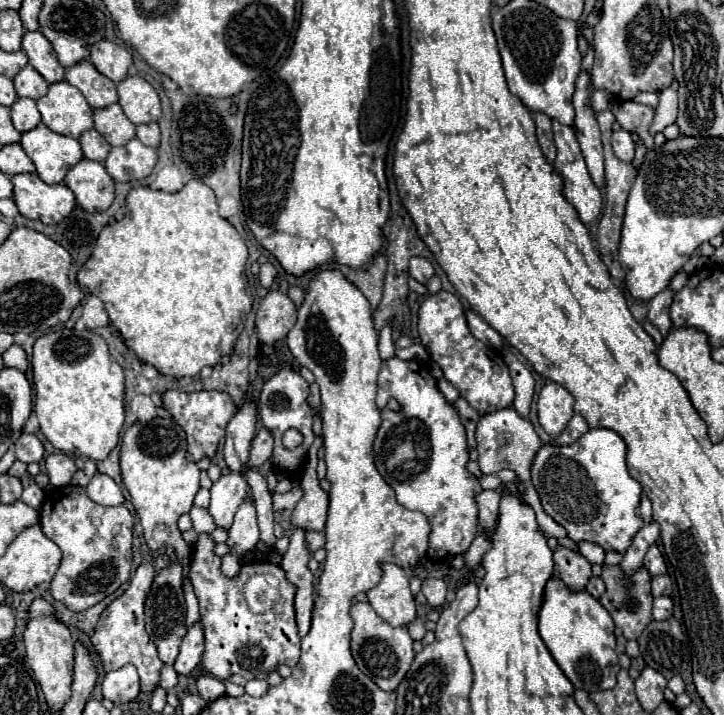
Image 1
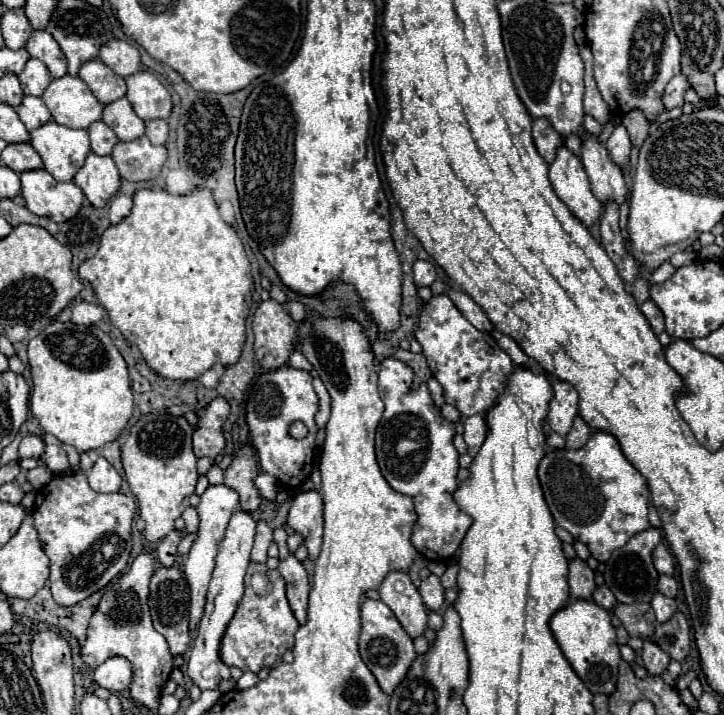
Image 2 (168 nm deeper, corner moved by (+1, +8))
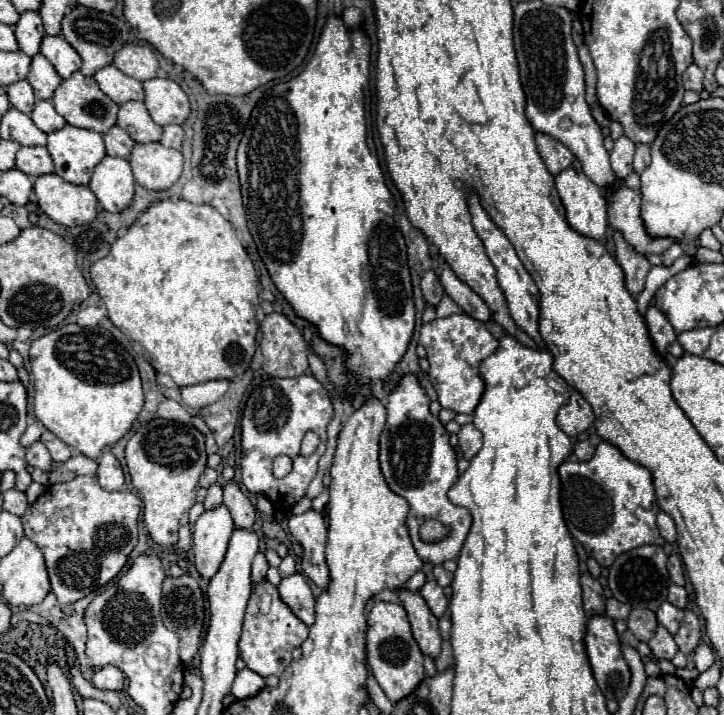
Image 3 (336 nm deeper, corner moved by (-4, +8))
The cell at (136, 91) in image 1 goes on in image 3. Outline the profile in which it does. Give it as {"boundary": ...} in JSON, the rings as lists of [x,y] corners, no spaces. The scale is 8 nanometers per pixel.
{"boundary":[[[149,79],[145,87],[145,105],[157,125],[183,125],[191,113],[191,103],[185,91],[171,79]]]}

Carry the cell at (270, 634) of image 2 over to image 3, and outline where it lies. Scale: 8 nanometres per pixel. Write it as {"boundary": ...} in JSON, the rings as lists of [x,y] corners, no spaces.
{"boundary":[[[261,583],[255,587],[247,611],[245,611],[245,623],[243,623],[243,633],[239,641],[239,653],[241,659],[247,663],[247,667],[261,677],[277,675],[285,671],[285,667],[291,663],[291,651],[299,647],[309,635],[309,627],[299,621],[293,611],[279,599],[277,587],[271,583]]]}

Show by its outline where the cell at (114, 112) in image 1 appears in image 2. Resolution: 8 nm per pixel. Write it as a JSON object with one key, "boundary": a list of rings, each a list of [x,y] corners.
{"boundary":[[[124,97],[104,107],[102,121],[112,127],[120,141],[132,141],[144,135],[144,121],[134,113],[132,105]]]}

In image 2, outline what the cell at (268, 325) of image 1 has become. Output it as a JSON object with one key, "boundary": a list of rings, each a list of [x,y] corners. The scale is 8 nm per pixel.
{"boundary":[[[268,299],[262,301],[252,319],[254,329],[254,353],[264,369],[278,369],[286,365],[290,353],[294,351],[296,321],[284,309],[282,303]]]}

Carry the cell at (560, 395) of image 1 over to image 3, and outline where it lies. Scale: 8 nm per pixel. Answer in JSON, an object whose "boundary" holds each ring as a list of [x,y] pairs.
{"boundary":[[[573,391],[571,399],[567,405],[563,405],[557,413],[557,425],[569,435],[569,437],[577,437],[581,435],[587,427],[591,427],[595,423],[595,413],[591,409],[591,405],[583,399],[581,393]]]}

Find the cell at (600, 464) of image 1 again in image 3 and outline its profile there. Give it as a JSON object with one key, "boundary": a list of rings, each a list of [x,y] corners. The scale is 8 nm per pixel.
{"boundary":[[[603,441],[591,461],[565,461],[559,467],[561,477],[561,505],[563,505],[563,517],[571,531],[571,535],[585,547],[585,551],[597,559],[601,567],[611,567],[613,561],[635,547],[641,545],[663,545],[665,539],[659,535],[659,529],[655,525],[655,517],[659,513],[659,505],[653,491],[653,479],[651,473],[639,465],[629,461],[615,445]]]}

